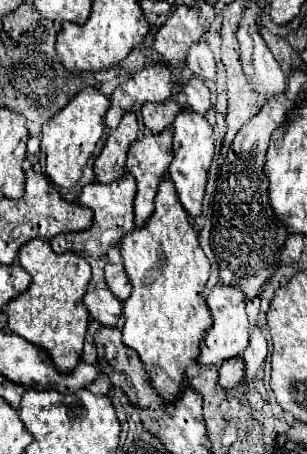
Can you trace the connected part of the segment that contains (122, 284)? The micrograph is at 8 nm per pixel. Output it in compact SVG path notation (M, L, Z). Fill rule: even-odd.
M107 264L105 266L105 282L109 286L109 290L121 300L125 302L131 294L131 282L123 270L123 264Z

